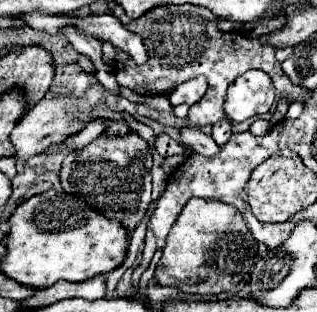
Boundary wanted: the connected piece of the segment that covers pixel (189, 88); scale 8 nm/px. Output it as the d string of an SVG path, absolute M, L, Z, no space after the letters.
M196 76L196 78L192 78L192 80L186 80L186 82L182 82L182 84L178 84L176 88L174 88L174 92L168 96L168 100L170 100L170 104L172 106L178 106L178 104L188 104L188 106L192 106L192 104L196 104L198 100L202 100L202 96L206 94L206 80L204 80L204 76Z

